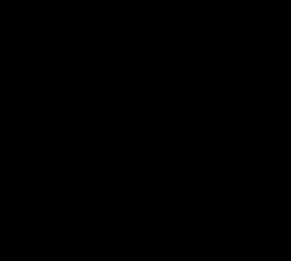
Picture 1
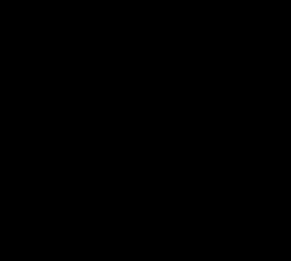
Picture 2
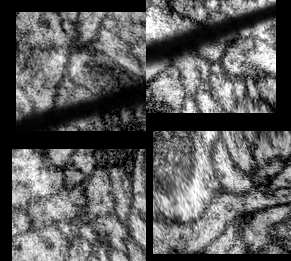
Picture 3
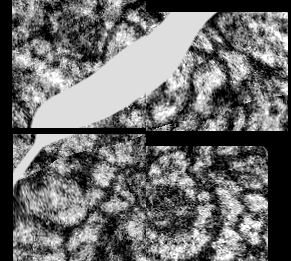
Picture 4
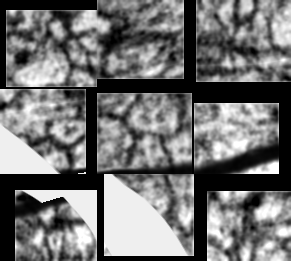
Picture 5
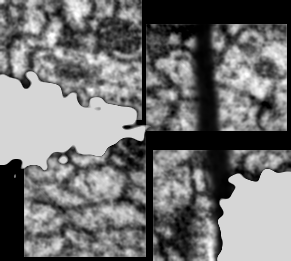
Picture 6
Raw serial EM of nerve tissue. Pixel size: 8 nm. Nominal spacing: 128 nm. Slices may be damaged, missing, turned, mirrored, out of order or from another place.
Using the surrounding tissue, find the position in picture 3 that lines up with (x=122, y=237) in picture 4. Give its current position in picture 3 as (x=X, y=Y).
(x=91, y=220)

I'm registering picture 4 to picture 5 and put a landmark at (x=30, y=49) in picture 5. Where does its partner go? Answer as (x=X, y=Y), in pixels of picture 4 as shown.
(x=278, y=65)

